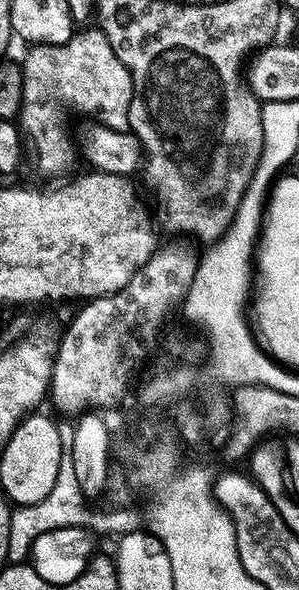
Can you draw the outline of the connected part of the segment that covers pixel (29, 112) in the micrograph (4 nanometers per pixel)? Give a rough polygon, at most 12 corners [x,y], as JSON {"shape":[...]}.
{"shape":[[99,27],[22,60],[25,150],[68,165],[64,105],[128,129],[130,71]]}

